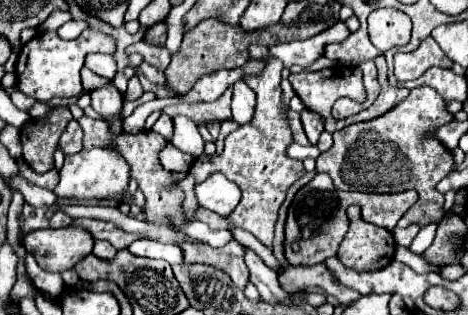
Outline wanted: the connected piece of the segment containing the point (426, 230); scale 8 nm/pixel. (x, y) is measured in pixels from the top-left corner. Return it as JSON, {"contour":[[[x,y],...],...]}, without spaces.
{"contour":[[[425,224],[425,226],[419,230],[419,234],[415,236],[415,240],[413,240],[413,244],[409,246],[409,250],[411,250],[413,254],[423,254],[423,252],[433,244],[435,232],[437,232],[437,224]]]}

